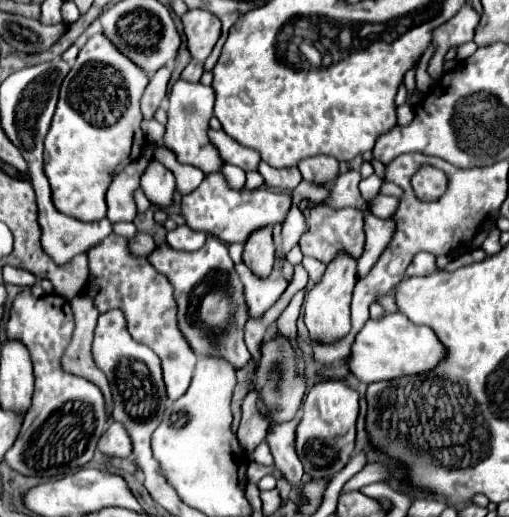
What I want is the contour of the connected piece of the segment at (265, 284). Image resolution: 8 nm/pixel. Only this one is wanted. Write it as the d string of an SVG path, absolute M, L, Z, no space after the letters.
M243 262L235 264L237 274L245 286L245 298L249 306L251 318L261 318L285 292L287 280L285 278L257 278Z

